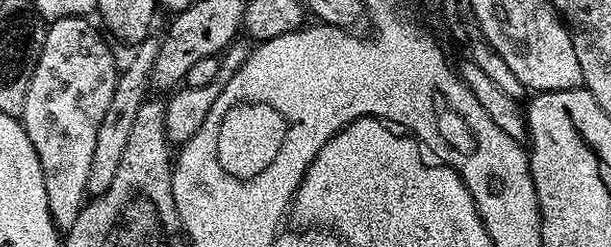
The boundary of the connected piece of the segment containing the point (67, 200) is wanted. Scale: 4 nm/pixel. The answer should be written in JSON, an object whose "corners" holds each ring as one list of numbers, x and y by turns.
{"corners":[[87,16,67,17,47,26,30,87,26,87,22,114,26,135,34,143,38,163,42,163,52,223,60,231,74,227,74,219,84,210,98,126,110,99,114,99,118,76,116,57,104,42,105,34,88,20]]}

